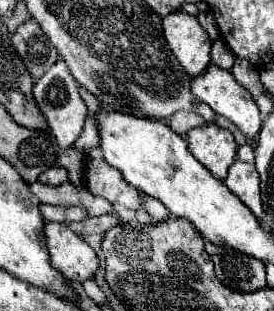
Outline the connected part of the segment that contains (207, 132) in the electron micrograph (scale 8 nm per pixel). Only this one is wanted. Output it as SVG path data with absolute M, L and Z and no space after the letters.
M203 124L187 132L189 152L209 168L217 178L225 180L229 166L237 158L237 142L233 134L217 124Z

